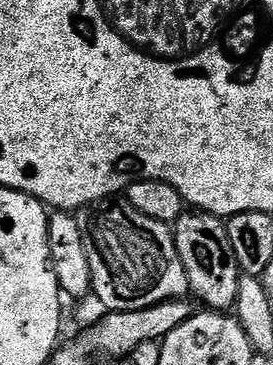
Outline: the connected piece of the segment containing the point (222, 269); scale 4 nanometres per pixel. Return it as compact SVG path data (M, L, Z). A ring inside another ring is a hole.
M189 209L171 227L192 298L198 304L201 302L202 308L218 313L236 308L239 281L243 274L241 266L237 264L235 249L231 249L231 237L227 237L225 224L224 218L209 215L200 209Z

